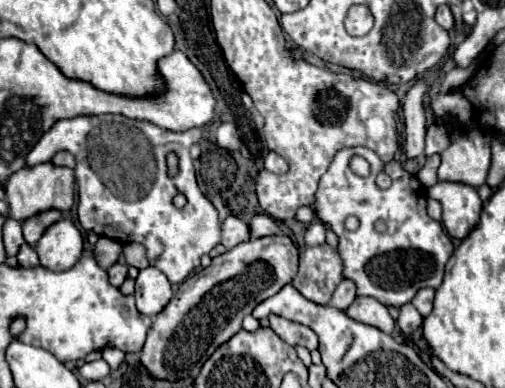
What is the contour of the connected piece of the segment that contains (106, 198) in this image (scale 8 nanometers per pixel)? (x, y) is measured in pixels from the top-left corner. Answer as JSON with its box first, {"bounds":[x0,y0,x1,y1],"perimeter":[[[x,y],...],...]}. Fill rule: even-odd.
{"bounds":[26,114,220,283],"perimeter":[[[106,114],[89,117],[80,115],[54,123],[52,129],[44,133],[42,139],[36,143],[36,147],[28,153],[26,165],[46,163],[48,159],[52,159],[52,151],[64,149],[70,151],[72,155],[80,155],[82,151],[82,161],[80,157],[76,157],[78,217],[82,227],[86,231],[98,233],[100,237],[110,237],[116,241],[122,239],[122,243],[140,241],[142,245],[146,245],[150,265],[166,273],[166,277],[172,283],[182,283],[188,275],[192,275],[200,267],[200,257],[204,253],[210,253],[210,249],[220,243],[218,211],[198,187],[190,157],[190,147],[192,143],[198,143],[200,137],[202,137],[200,129],[172,133],[148,121],[136,121],[124,115]],[[154,145],[156,145],[156,157],[154,157]],[[168,153],[176,153],[180,159],[178,173],[172,177],[168,175],[166,165]],[[158,165],[160,165],[160,177],[158,177]],[[178,193],[186,197],[186,205],[182,209],[178,209],[172,203],[174,195]]]}

